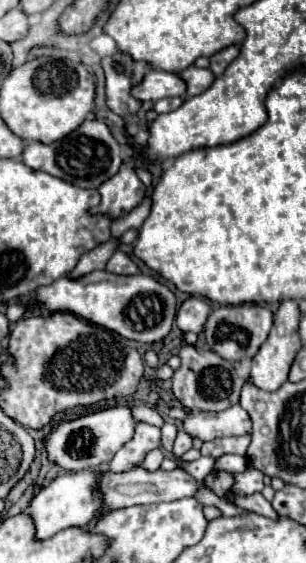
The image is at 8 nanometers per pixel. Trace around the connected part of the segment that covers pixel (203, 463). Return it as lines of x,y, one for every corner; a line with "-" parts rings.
202,457
198,461
190,461
184,465
184,469
196,479
196,481
202,481
216,465
216,459
214,457

